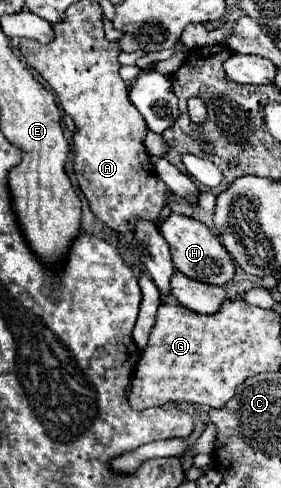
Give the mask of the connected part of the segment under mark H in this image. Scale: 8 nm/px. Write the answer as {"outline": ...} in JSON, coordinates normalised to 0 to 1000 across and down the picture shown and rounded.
{"outline":[[[616,436],[601,449],[580,453],[566,473],[587,486],[587,494],[601,498],[623,551],[644,555],[651,564],[665,564],[694,576],[715,576],[715,580],[744,580],[744,584],[801,584],[829,572],[836,543],[829,543],[829,535],[815,535],[815,523],[801,518],[801,506],[786,502],[779,486],[758,482],[758,473],[737,461],[722,461],[680,445]]]}

